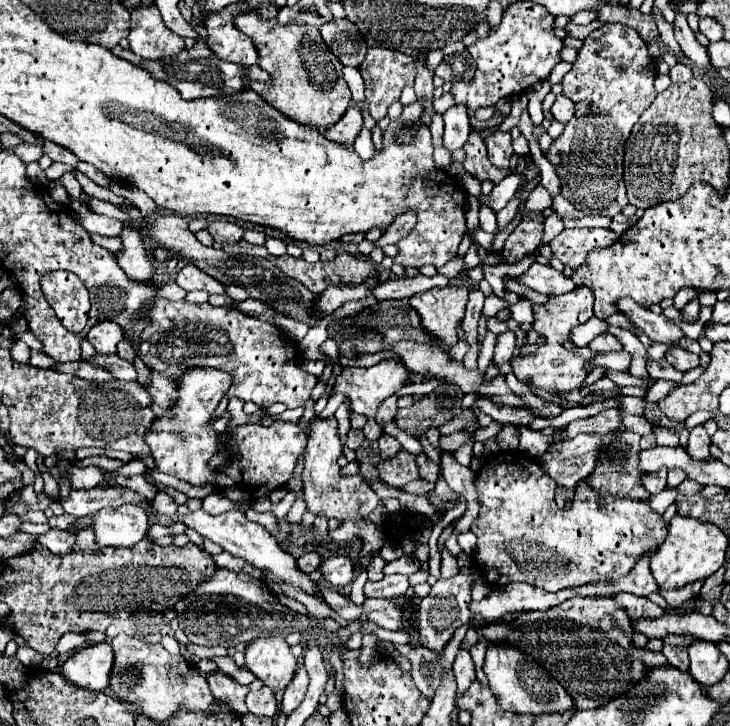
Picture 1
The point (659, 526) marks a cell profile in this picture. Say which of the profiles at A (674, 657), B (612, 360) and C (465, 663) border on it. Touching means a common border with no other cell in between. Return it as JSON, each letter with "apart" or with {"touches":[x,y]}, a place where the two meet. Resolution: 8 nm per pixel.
{"A":"apart","B":"apart","C":"apart"}

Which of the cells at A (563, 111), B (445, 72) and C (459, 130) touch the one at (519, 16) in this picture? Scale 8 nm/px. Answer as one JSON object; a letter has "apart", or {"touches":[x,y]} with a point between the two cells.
{"A":"apart","B":{"touches":[475,68]},"C":{"touches":[467,114]}}

